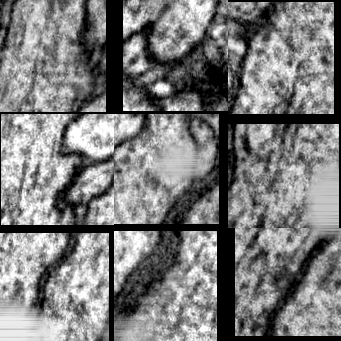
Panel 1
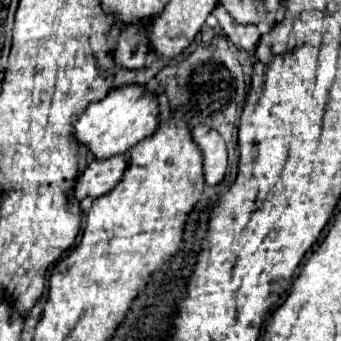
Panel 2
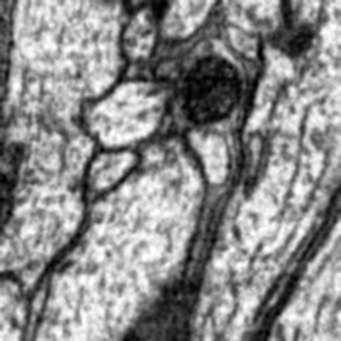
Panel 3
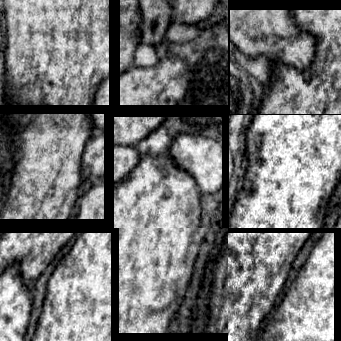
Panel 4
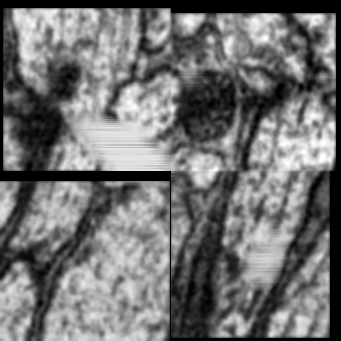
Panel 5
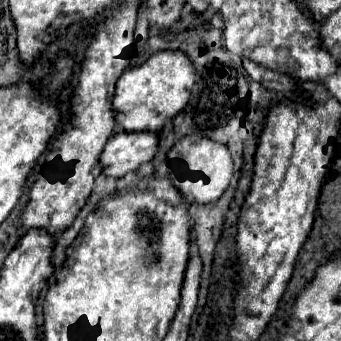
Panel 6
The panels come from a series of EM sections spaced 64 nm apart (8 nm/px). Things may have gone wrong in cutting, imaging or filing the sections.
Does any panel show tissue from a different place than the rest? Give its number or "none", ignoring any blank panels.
none

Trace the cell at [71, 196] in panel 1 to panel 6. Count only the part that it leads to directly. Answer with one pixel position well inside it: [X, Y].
[126, 153]

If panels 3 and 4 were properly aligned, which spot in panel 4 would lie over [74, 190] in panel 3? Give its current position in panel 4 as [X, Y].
[64, 181]

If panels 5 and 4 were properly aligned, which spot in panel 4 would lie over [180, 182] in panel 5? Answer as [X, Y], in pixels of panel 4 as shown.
[185, 189]

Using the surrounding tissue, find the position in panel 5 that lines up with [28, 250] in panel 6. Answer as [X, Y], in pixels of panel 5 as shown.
[27, 260]

